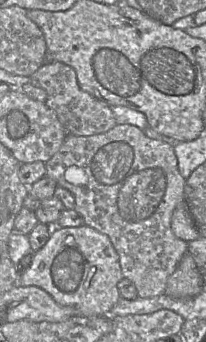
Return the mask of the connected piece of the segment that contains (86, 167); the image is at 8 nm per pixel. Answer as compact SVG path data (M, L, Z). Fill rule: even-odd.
M117 124L101 134L68 134L60 149L45 165L46 176L74 195L74 209L81 214L85 225L110 238L119 255L123 278L133 282L138 297L151 298L164 294L168 277L188 252L188 242L177 238L171 230L172 213L185 200L185 179L178 170L174 147L149 138L135 125Z

